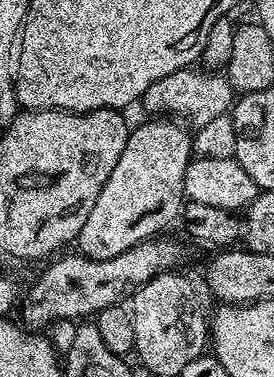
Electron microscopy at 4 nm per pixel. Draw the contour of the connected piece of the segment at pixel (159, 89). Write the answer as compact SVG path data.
M197 68L171 71L171 75L155 79L155 83L151 83L151 87L147 87L147 91L141 96L140 108L145 108L149 115L168 115L170 118L180 119L194 130L202 129L207 123L211 123L211 119L226 116L232 110L235 100L235 90L230 85L228 76Z

